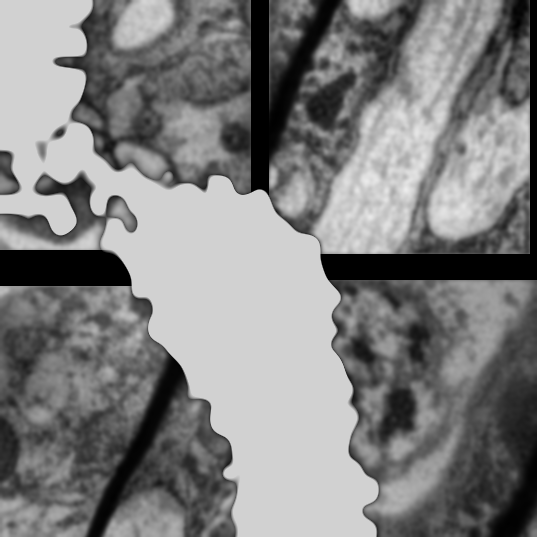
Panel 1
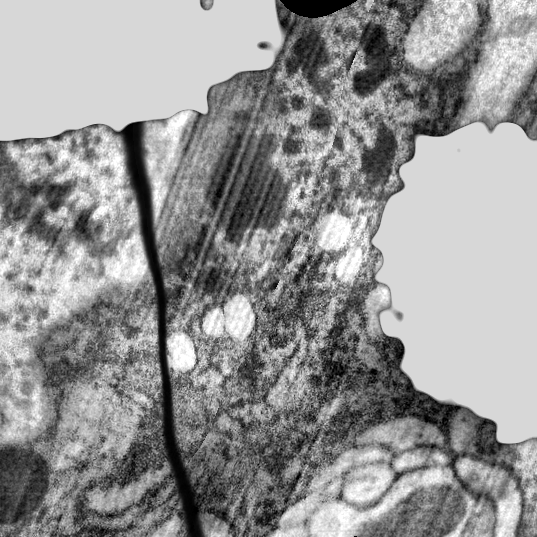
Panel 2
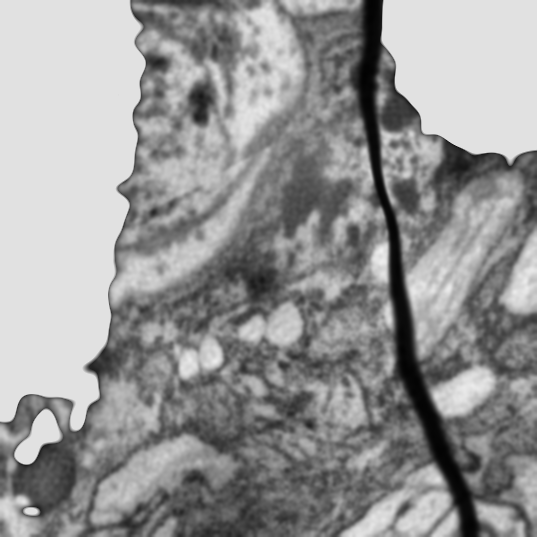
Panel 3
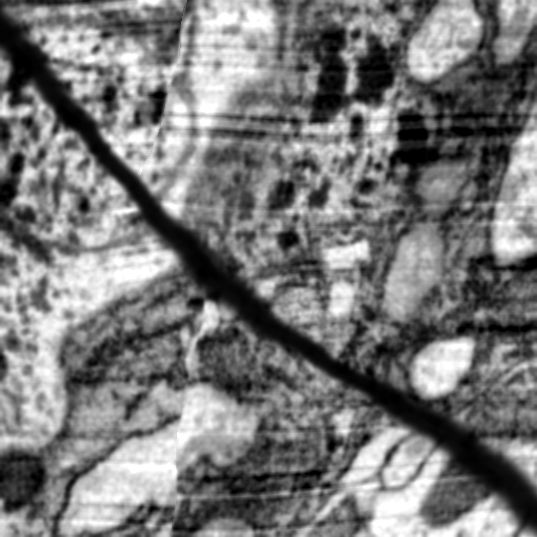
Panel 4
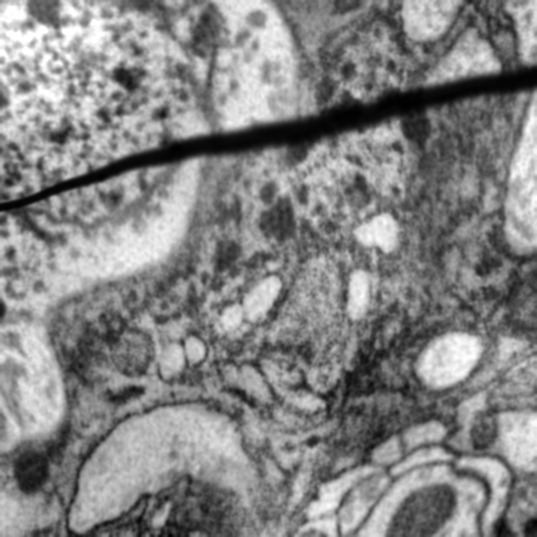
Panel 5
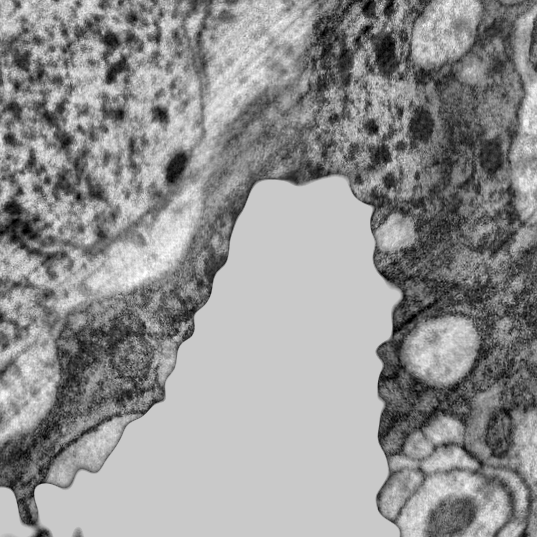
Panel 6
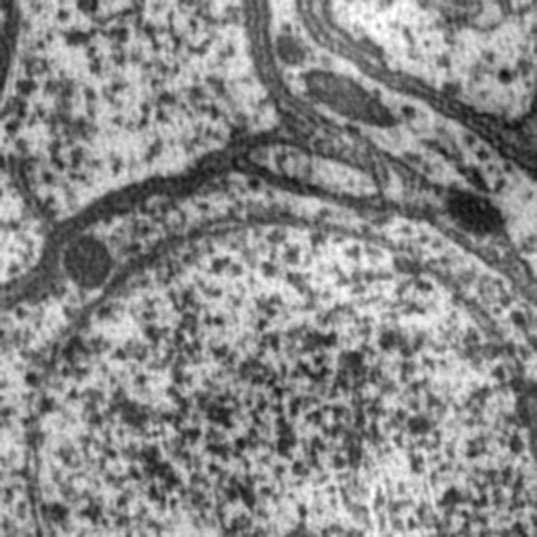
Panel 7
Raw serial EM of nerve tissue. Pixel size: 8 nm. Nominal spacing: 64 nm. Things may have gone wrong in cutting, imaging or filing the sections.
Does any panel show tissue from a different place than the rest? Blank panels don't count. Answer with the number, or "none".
7

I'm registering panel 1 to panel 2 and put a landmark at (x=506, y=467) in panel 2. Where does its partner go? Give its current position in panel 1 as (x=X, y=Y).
(x=164, y=151)

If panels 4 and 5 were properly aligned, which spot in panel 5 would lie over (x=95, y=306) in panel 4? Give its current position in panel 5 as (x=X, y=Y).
(x=78, y=278)

